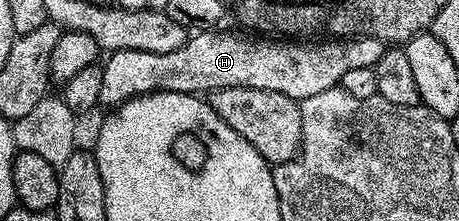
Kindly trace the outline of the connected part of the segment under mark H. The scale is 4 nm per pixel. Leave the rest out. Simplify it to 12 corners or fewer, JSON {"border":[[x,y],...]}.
{"border":[[199,30],[181,50],[121,50],[100,105],[147,92],[276,91],[302,102],[374,68],[384,41]]}

